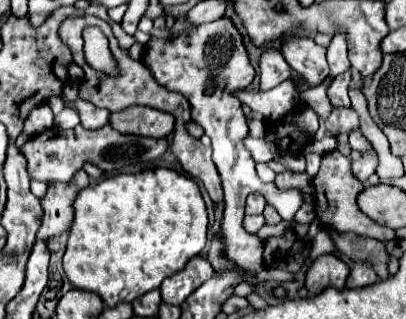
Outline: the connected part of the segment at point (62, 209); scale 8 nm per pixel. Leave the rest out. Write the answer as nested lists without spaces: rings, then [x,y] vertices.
[[[79,170],[69,182],[51,182],[47,194],[41,198],[43,218],[37,238],[47,240],[61,234],[71,226],[73,220],[73,200],[81,188],[89,186],[89,176],[85,170]]]

